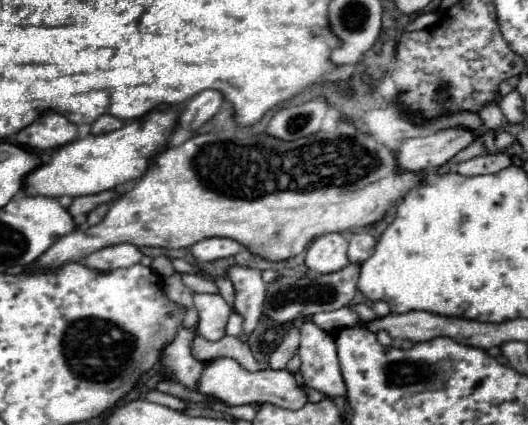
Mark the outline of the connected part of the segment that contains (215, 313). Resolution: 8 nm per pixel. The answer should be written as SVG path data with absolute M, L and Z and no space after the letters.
M194 294L194 306L200 318L198 334L206 340L220 340L226 334L224 328L232 314L228 302L220 294Z

